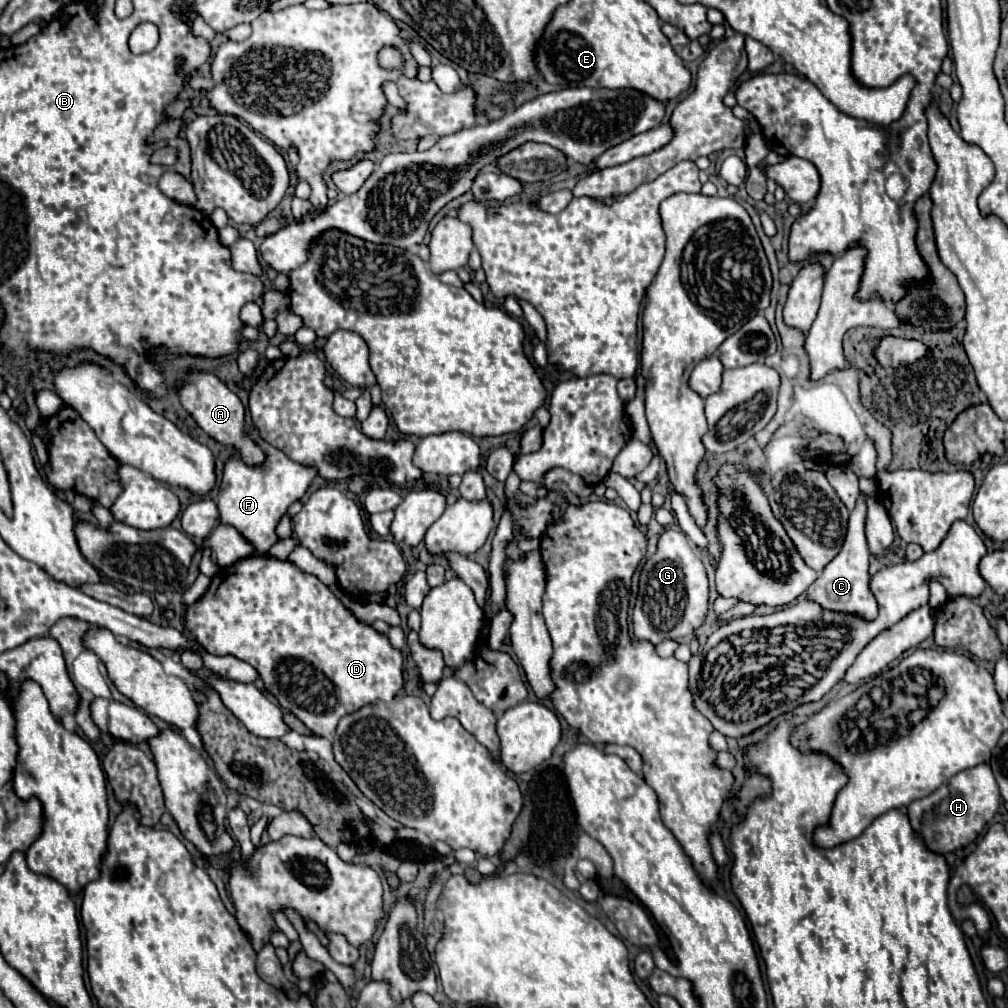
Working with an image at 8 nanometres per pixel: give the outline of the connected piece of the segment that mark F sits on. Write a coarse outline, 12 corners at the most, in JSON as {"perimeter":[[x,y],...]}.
{"perimeter":[[253,438],[267,460],[225,464],[219,524],[267,554],[315,470]]}

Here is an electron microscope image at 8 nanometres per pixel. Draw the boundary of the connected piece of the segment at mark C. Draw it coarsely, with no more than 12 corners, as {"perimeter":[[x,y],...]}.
{"perimeter":[[863,494],[841,552],[807,588],[825,610],[879,614],[869,588]]}

